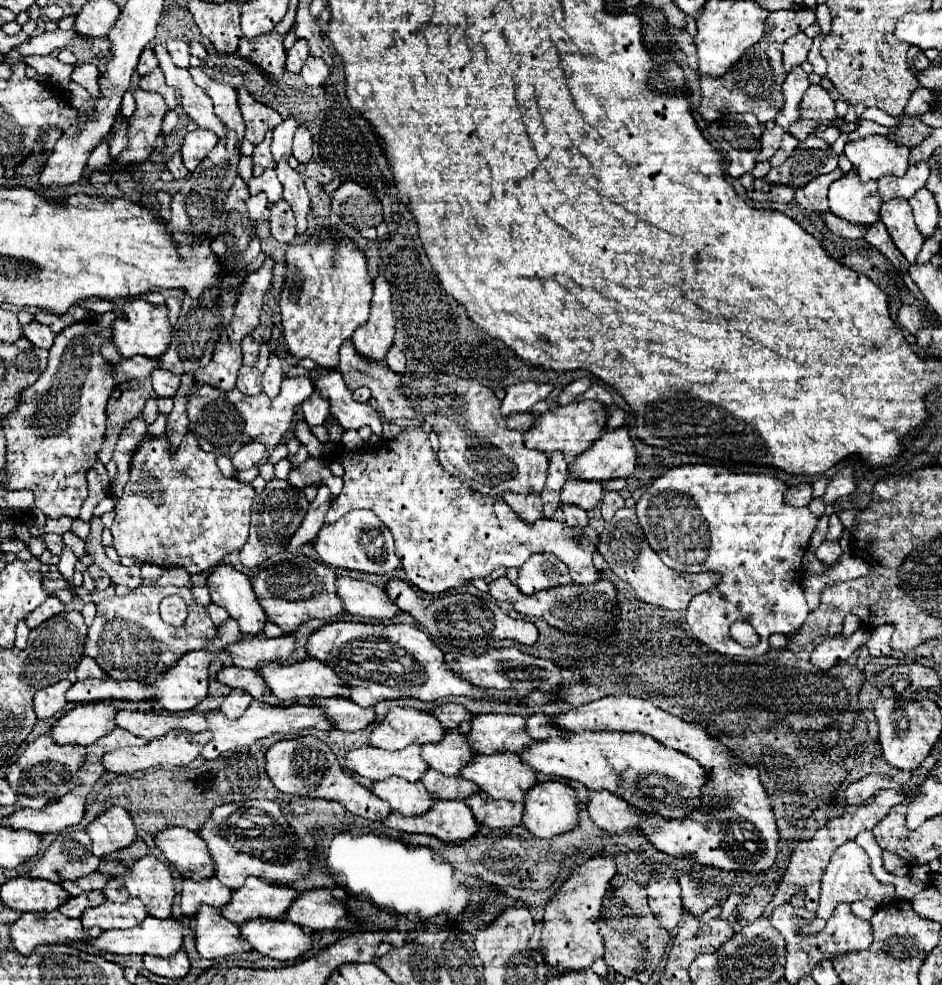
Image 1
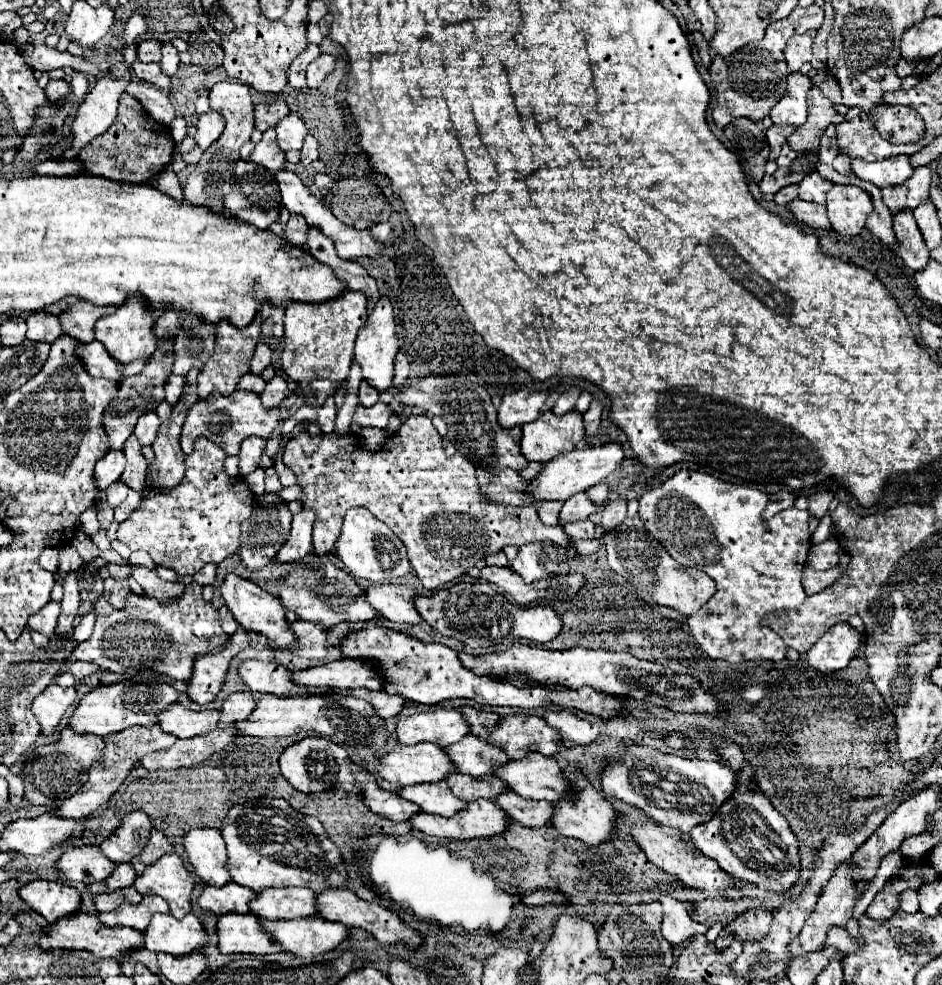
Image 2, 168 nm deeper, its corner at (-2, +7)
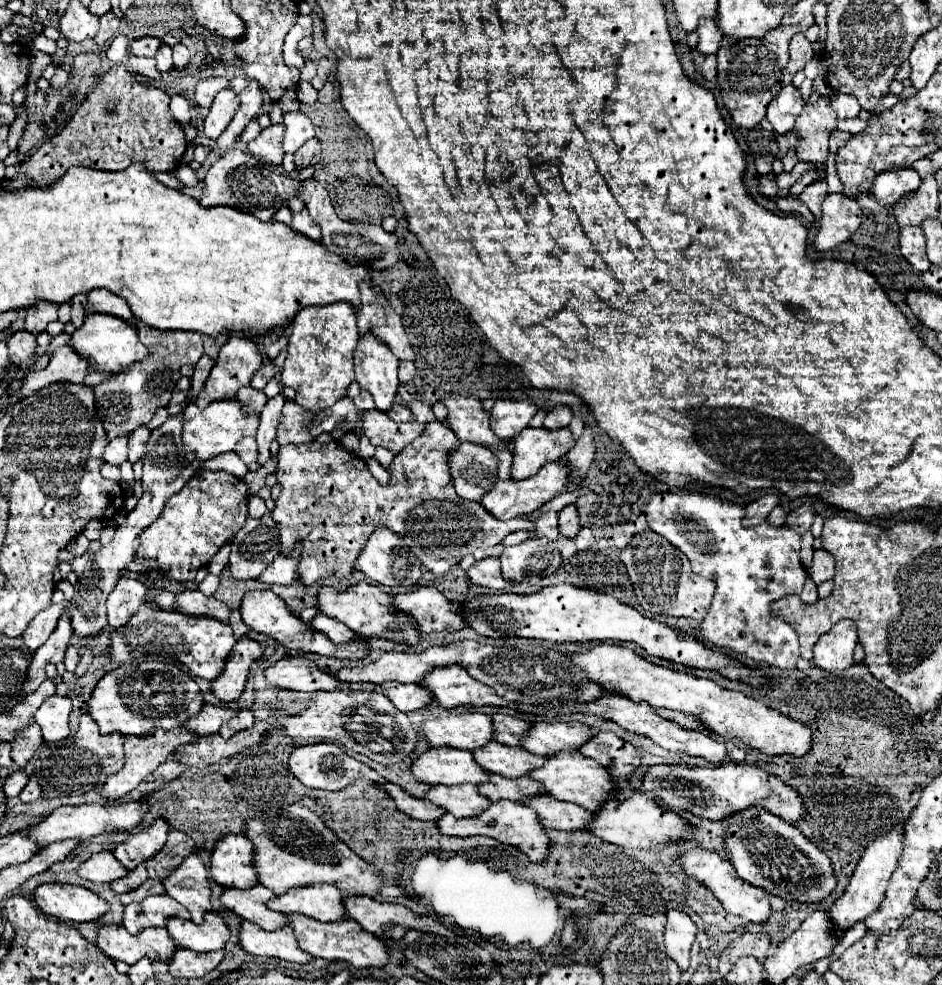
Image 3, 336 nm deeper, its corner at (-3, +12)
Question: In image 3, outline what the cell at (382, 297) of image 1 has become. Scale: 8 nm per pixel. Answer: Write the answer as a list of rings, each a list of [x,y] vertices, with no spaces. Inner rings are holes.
[[[372,331],[360,335],[354,351],[356,381],[372,393],[376,409],[388,411],[398,391],[398,359]]]

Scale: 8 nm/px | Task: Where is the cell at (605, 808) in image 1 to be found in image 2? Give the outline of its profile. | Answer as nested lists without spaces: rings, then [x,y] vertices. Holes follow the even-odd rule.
[[[645,822],[645,824],[639,824],[635,826],[633,830],[633,836],[635,840],[639,842],[641,850],[647,854],[647,858],[659,866],[663,872],[675,876],[677,880],[681,880],[685,886],[689,888],[699,888],[699,890],[707,890],[709,894],[713,896],[721,896],[725,900],[741,900],[741,892],[737,892],[733,888],[733,878],[723,872],[715,860],[711,858],[705,858],[705,854],[699,854],[699,850],[695,850],[691,846],[691,838],[689,834],[683,834],[675,828],[669,828],[669,826],[661,826],[657,822]]]

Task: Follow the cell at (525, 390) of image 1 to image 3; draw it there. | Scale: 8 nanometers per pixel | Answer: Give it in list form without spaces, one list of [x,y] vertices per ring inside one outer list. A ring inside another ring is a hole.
[[[496,401],[490,411],[490,427],[500,439],[516,437],[530,419],[536,415],[538,407],[526,401]]]

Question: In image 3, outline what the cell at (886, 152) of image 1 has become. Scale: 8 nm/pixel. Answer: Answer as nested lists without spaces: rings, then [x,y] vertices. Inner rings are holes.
[[[912,167],[888,169],[874,177],[872,195],[884,205],[894,205],[896,201],[900,201],[904,193],[918,189],[918,185],[920,185],[920,175]]]

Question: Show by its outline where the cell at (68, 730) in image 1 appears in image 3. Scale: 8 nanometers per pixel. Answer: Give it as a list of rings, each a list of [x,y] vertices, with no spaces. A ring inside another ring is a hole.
[[[142,657],[138,661],[130,661],[130,667],[118,667],[110,673],[106,673],[94,687],[90,701],[88,701],[88,715],[98,723],[100,733],[122,733],[122,735],[148,735],[156,729],[172,729],[180,727],[188,717],[196,715],[204,699],[200,695],[200,689],[192,675],[186,669],[180,669],[182,665],[172,665],[172,661],[150,661],[148,657]]]

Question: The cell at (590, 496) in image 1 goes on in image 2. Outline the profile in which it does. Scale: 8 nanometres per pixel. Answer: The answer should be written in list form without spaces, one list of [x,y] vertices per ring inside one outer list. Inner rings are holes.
[[[575,494],[575,496],[571,496],[567,502],[563,502],[561,524],[585,520],[585,518],[589,518],[595,510],[597,510],[595,504],[593,504],[585,494]]]

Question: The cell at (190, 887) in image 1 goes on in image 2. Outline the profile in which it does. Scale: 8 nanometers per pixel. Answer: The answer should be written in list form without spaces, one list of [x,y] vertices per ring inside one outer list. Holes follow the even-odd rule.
[[[235,882],[225,884],[223,888],[205,886],[199,896],[199,906],[203,910],[209,910],[213,914],[251,914],[249,902],[255,898],[255,890],[247,890],[245,886],[239,886]]]

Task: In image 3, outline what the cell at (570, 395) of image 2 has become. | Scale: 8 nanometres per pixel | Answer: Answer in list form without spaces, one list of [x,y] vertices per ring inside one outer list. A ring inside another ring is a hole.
[[[560,405],[560,407],[554,407],[546,419],[544,419],[544,427],[546,429],[558,429],[558,427],[564,427],[568,425],[572,419],[572,409],[566,407],[566,405]]]

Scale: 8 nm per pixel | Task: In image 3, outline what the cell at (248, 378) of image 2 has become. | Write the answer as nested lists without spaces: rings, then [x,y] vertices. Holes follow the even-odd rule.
[[[250,385],[242,387],[242,389],[236,393],[236,397],[238,397],[238,401],[240,401],[246,409],[252,409],[254,413],[260,413],[260,409],[264,407],[264,401],[266,401],[264,391],[258,391],[258,389],[250,387]]]

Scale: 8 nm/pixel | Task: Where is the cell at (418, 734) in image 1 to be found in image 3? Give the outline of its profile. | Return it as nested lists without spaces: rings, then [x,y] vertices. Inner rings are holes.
[[[448,713],[426,719],[420,727],[426,741],[456,749],[476,749],[492,739],[492,719],[482,713]]]

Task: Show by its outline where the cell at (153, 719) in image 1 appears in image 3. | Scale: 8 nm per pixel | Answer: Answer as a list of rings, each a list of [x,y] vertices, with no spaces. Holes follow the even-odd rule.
[[[206,703],[200,713],[196,713],[194,717],[184,721],[184,727],[188,731],[192,731],[194,735],[212,735],[212,733],[218,733],[220,725],[224,721],[228,721],[230,717],[234,717],[232,709],[216,707],[216,705],[208,705]]]

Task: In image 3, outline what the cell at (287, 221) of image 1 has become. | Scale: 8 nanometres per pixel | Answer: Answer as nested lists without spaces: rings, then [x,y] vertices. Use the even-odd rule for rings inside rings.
[[[302,209],[298,215],[294,215],[294,219],[292,219],[292,225],[290,225],[294,231],[298,231],[298,233],[302,233],[302,235],[306,235],[306,237],[310,237],[310,239],[314,239],[314,241],[318,241],[320,239],[320,227],[312,221],[312,217],[308,215],[308,211],[306,209]]]

